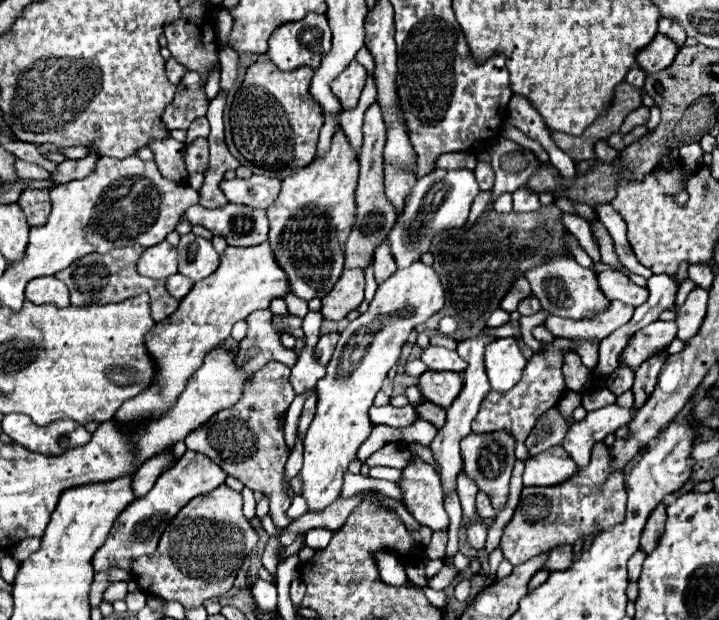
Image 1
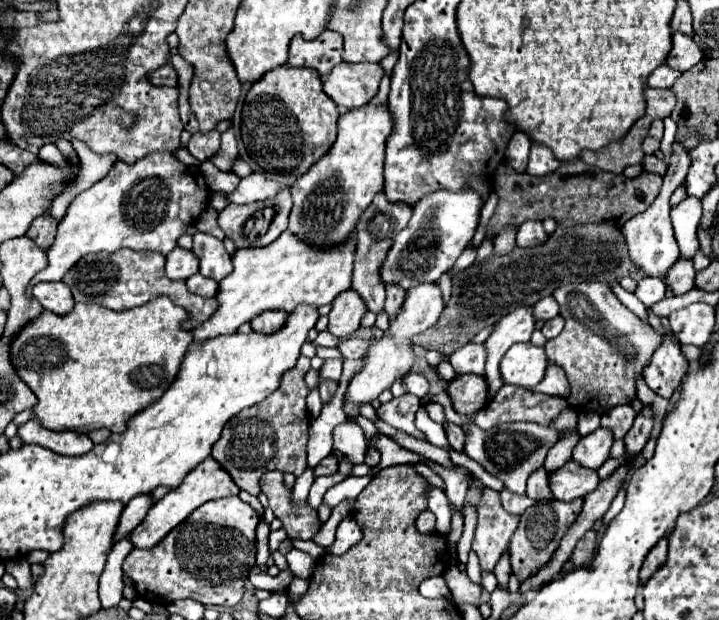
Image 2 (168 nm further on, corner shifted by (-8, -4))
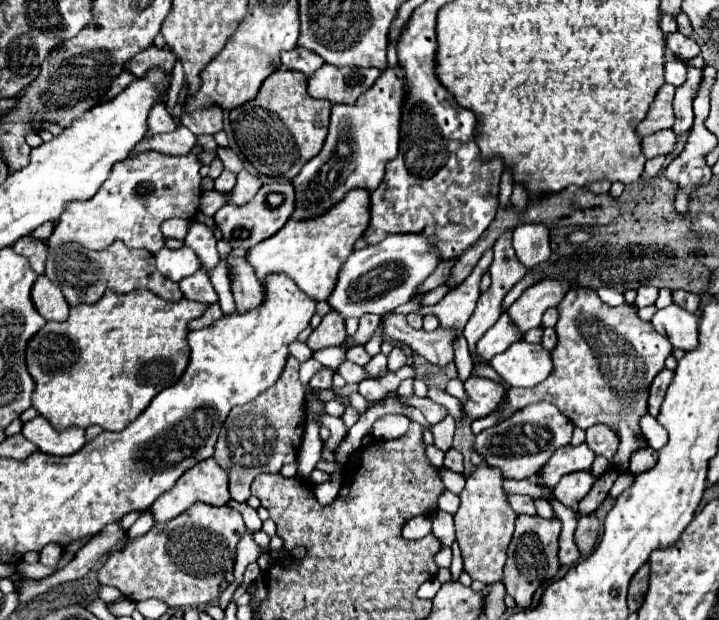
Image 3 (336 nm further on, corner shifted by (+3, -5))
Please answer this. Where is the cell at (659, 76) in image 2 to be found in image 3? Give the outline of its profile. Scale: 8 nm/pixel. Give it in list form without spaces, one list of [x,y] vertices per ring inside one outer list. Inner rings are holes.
[[[681,61],[665,63],[665,81],[679,87],[685,83],[685,65]]]

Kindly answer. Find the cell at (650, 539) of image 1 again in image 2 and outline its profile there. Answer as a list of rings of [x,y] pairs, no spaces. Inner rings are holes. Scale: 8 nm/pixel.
[[[664,536],[664,538],[648,552],[648,556],[646,556],[644,564],[642,564],[642,570],[640,570],[640,582],[642,582],[642,584],[664,564],[666,552],[668,552],[668,536]]]

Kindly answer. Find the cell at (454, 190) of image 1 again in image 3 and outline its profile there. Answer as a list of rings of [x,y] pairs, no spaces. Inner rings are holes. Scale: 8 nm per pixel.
[[[389,235],[377,245],[353,251],[341,265],[339,279],[327,303],[341,317],[363,317],[367,313],[385,315],[413,297],[415,287],[435,271],[439,259],[423,235]]]

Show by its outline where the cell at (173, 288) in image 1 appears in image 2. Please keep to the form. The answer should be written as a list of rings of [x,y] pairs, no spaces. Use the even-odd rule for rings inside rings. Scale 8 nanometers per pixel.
[[[194,274],[186,280],[186,286],[192,294],[198,294],[202,298],[212,298],[216,294],[216,282],[212,282],[210,278],[204,278],[202,274]]]

